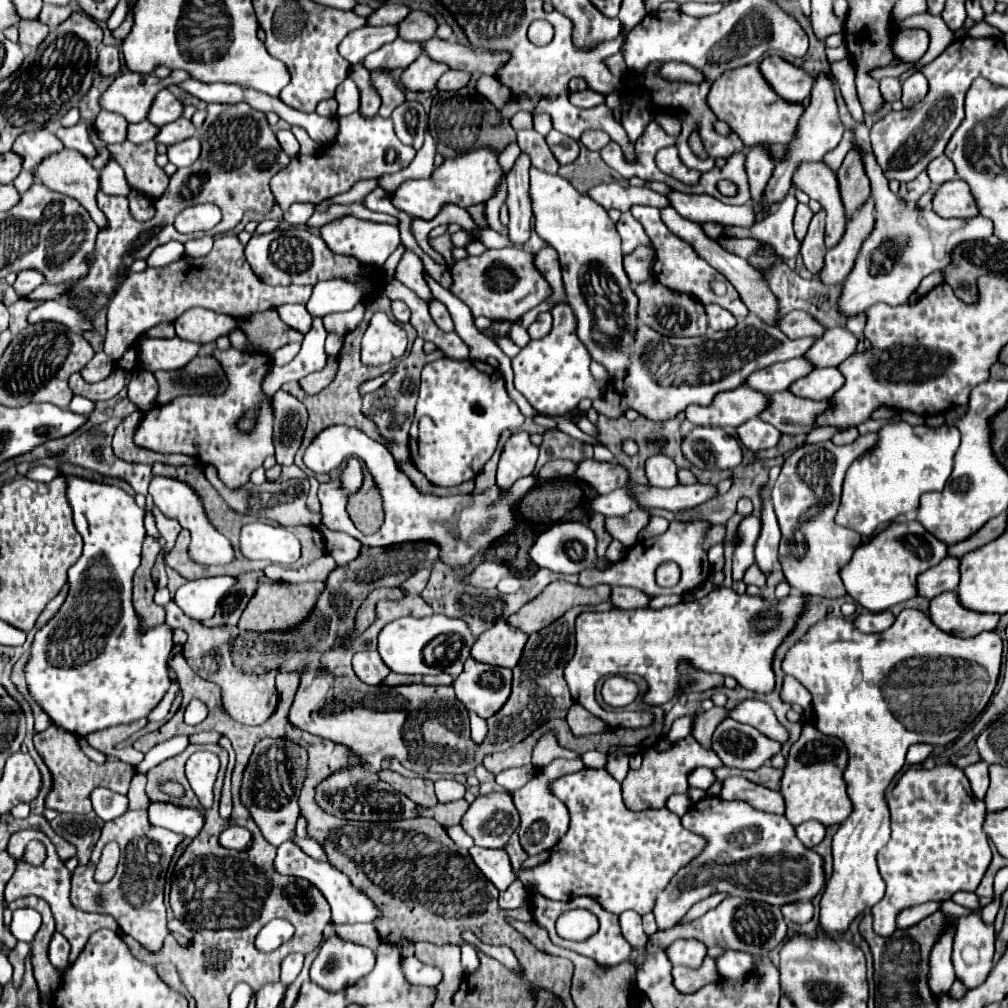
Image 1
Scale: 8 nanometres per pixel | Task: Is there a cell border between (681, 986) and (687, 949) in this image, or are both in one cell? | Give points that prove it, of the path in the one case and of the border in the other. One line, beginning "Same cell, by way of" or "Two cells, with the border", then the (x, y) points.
Two cells, with the border (672, 966), (687, 966), (692, 968), (699, 968), (700, 964), (703, 964), (703, 961), (706, 959), (706, 957)

